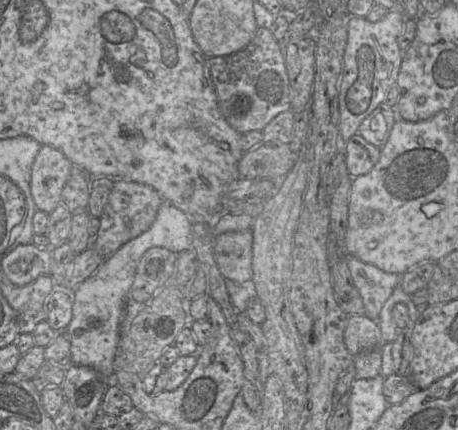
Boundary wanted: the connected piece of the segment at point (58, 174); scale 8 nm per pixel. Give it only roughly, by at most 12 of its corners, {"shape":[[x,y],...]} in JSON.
{"shape":[[42,145],[31,169],[37,210],[62,203],[72,163]]}

